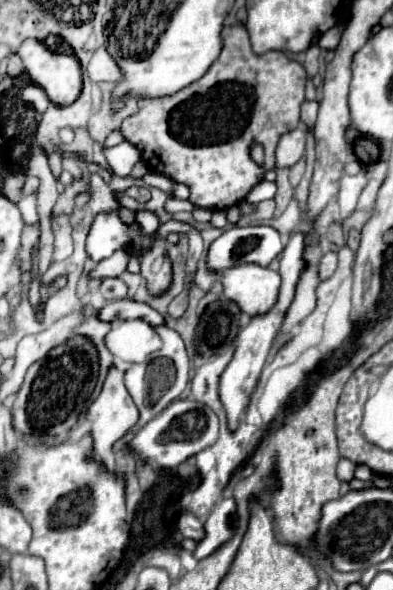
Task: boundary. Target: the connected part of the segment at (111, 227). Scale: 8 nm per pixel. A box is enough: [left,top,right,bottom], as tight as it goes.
[85,209,159,261]

